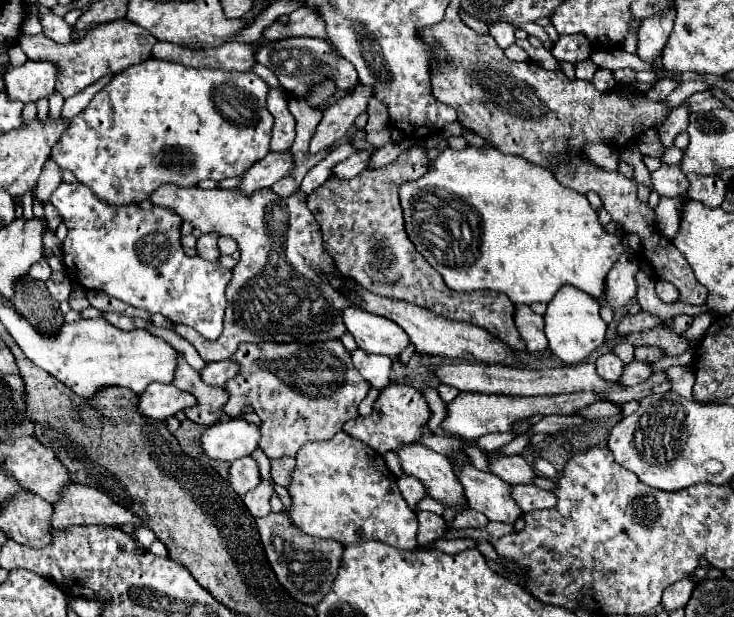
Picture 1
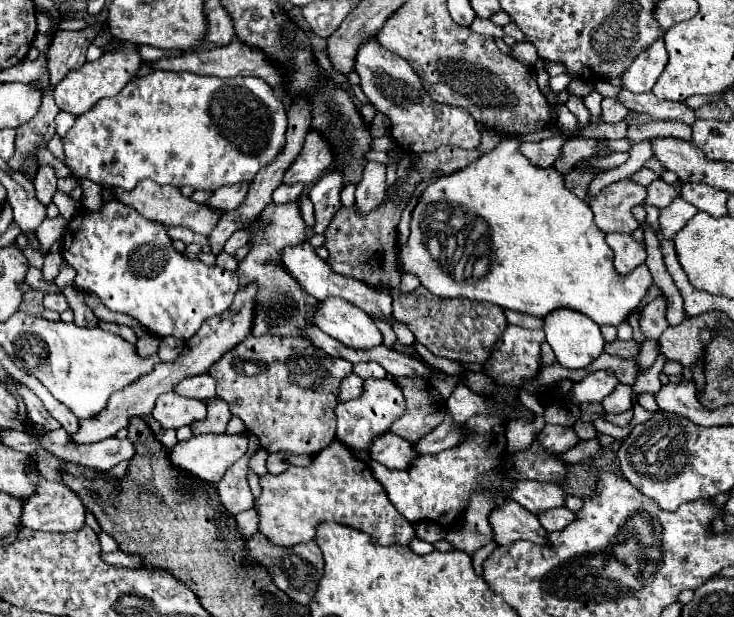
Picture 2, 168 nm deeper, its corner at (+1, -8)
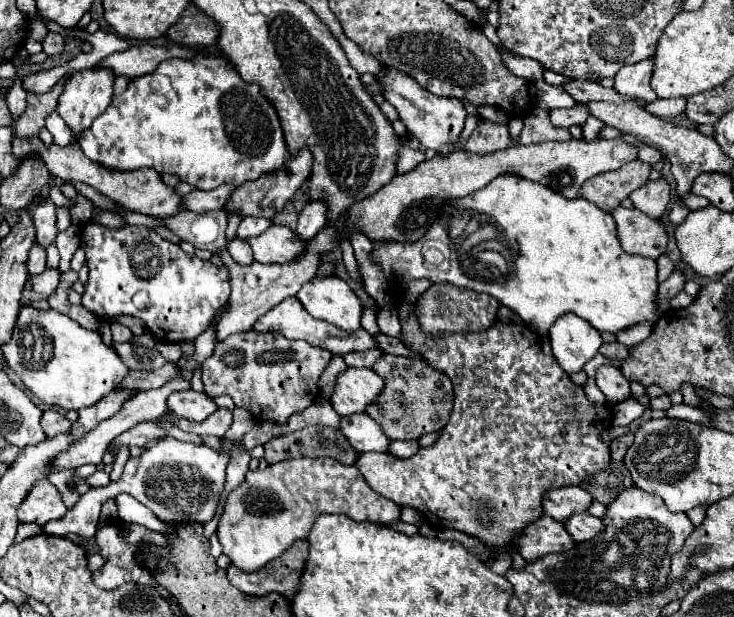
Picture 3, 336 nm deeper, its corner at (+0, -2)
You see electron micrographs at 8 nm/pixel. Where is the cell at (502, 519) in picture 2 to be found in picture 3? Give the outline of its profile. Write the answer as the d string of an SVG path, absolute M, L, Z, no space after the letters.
M543 516L525 528L525 532L517 538L517 546L525 562L535 562L545 554L559 554L571 550L575 542L561 522Z

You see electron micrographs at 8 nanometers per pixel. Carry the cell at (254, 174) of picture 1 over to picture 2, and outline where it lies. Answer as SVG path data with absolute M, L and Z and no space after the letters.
M250 182L248 184L232 184L232 186L218 188L218 190L214 190L208 204L214 206L214 208L220 208L224 212L230 212L230 210L238 208L244 202L244 196L248 194L248 188L250 188Z

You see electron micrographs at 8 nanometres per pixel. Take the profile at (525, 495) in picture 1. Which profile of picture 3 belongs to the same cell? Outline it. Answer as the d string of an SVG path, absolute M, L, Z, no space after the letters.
M587 512L581 514L573 514L567 522L565 522L565 530L571 534L571 538L575 542L587 542L591 538L595 538L597 534L603 532L603 520L595 518Z

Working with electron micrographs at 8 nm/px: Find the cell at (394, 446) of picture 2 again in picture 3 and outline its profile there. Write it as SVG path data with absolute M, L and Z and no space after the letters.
M367 414L341 418L341 432L345 434L345 438L349 438L349 444L357 452L387 452L391 442L381 426L377 426L377 422L373 422L373 418L369 418Z

